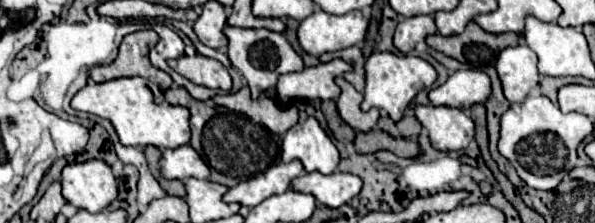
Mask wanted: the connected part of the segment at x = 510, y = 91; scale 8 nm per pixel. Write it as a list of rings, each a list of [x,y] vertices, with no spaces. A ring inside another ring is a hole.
[[[525,42],[503,48],[497,56],[495,68],[503,84],[505,98],[513,104],[523,102],[523,98],[539,84],[537,56]]]

